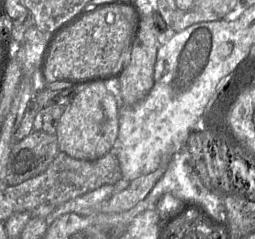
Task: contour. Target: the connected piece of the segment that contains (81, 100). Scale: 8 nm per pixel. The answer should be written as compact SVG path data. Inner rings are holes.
M95 82L80 88L65 109L55 136L59 150L78 160L96 160L109 153L118 136L120 100L110 93L105 84Z

